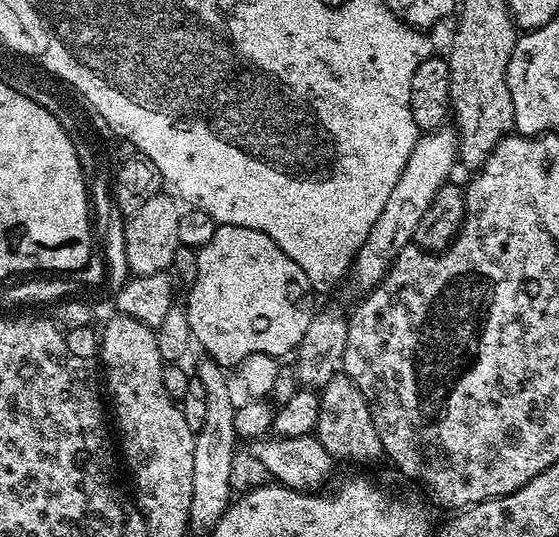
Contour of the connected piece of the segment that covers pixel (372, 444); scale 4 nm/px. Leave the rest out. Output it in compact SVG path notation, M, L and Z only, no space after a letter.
M344 373L334 375L332 381L328 381L328 385L324 385L320 389L320 413L318 414L316 434L322 448L329 455L333 455L335 460L347 459L350 463L374 463L378 458L380 460L383 458L380 433L372 421L372 413L366 403L364 393L360 393L360 389Z

